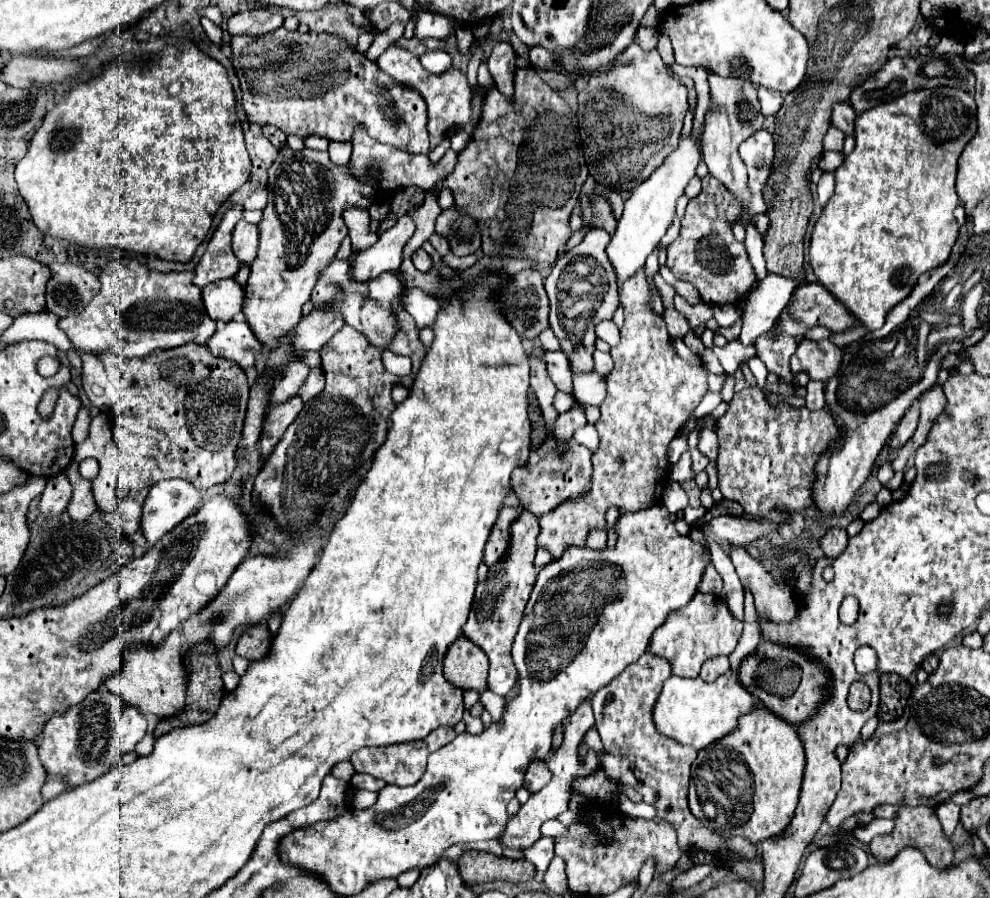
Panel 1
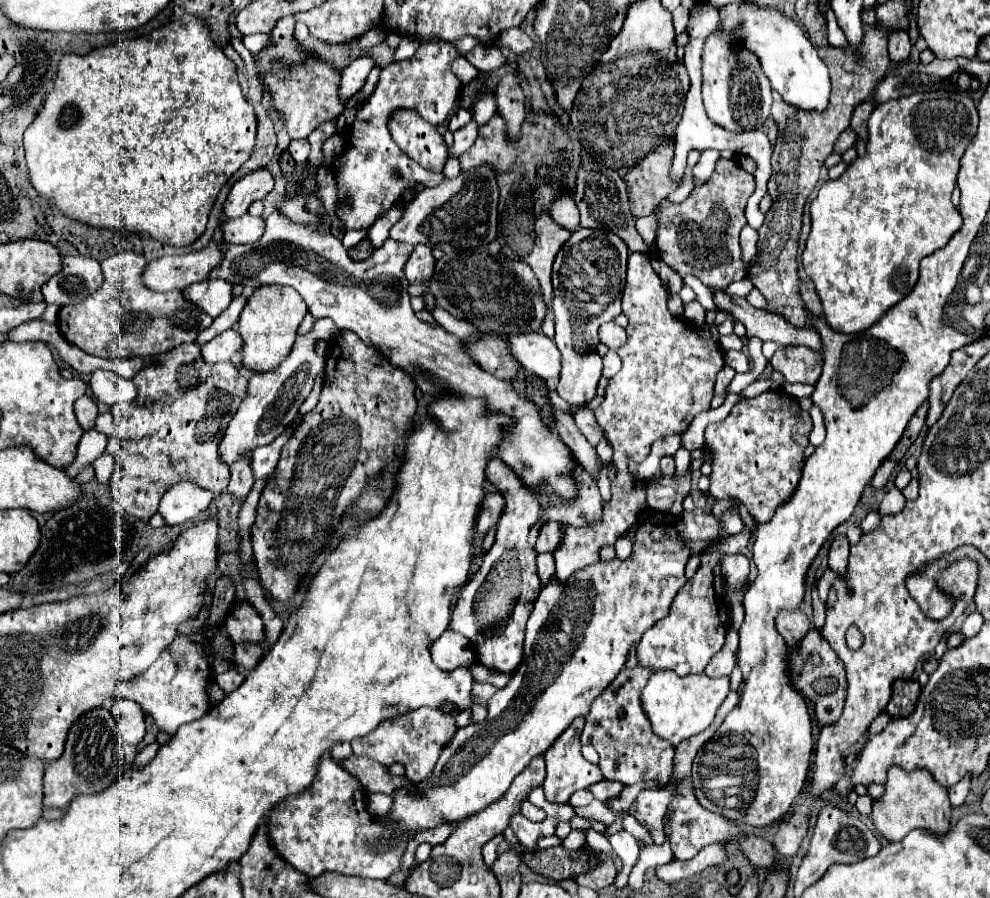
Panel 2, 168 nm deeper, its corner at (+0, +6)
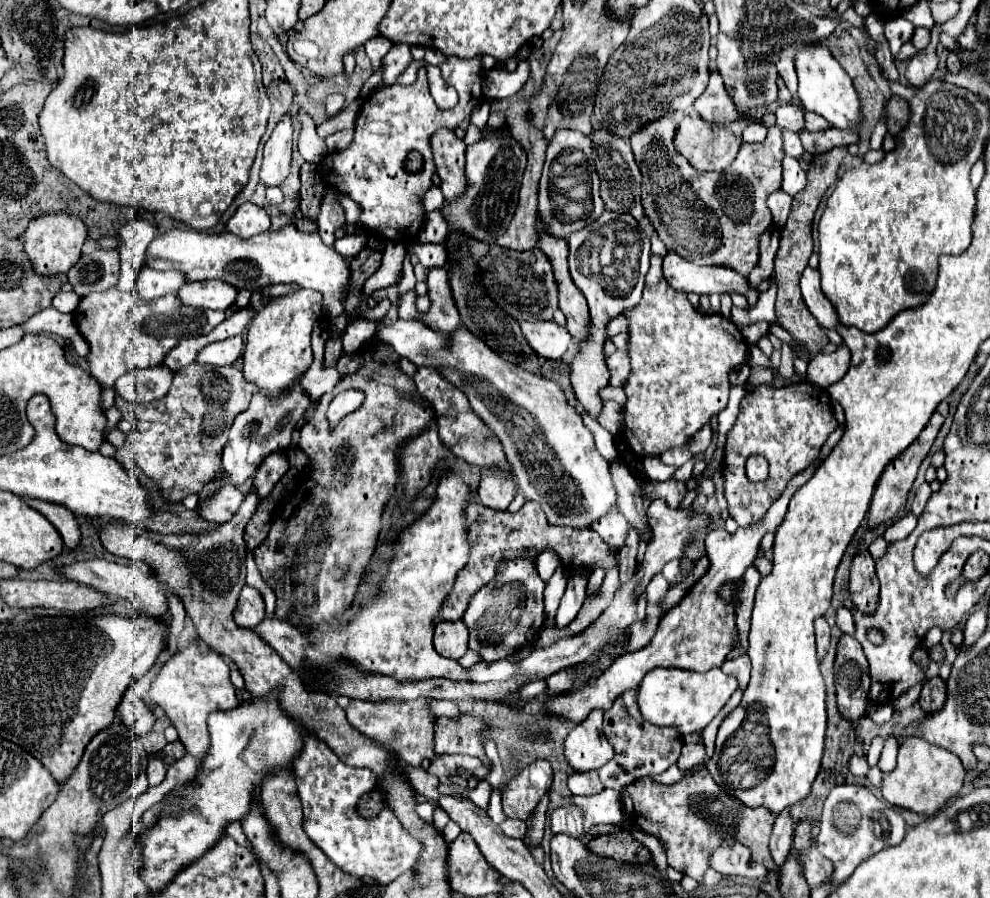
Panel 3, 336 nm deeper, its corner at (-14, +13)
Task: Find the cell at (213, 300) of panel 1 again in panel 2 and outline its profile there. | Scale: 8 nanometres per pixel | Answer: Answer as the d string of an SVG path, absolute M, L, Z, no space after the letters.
M208 278L184 288L184 296L192 304L202 308L208 316L216 318L232 302L232 284L222 278Z

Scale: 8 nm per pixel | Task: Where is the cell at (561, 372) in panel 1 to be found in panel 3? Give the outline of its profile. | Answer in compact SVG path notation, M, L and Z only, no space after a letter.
M522 321L522 333L530 347L546 359L562 359L570 347L570 333L554 321Z

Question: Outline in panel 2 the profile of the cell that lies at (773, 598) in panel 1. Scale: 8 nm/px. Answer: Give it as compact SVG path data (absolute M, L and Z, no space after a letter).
M780 610L776 614L776 628L780 632L780 636L786 640L786 644L792 648L796 646L804 634L810 628L810 620L802 610Z

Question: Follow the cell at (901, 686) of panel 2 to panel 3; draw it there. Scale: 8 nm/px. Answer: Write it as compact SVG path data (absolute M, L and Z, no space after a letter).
M940 677L926 679L920 693L922 709L926 713L934 713L934 711L940 711L944 703L946 703L946 681L942 681Z

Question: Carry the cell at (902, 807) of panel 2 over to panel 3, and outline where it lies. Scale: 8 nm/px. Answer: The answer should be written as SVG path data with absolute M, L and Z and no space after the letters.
M906 737L902 741L900 753L898 753L898 763L896 763L894 771L884 773L882 793L888 803L912 809L916 813L932 815L940 807L944 807L950 799L960 795L964 775L966 775L966 769L962 767L962 761L954 753L950 753L938 745L932 745L926 739Z

